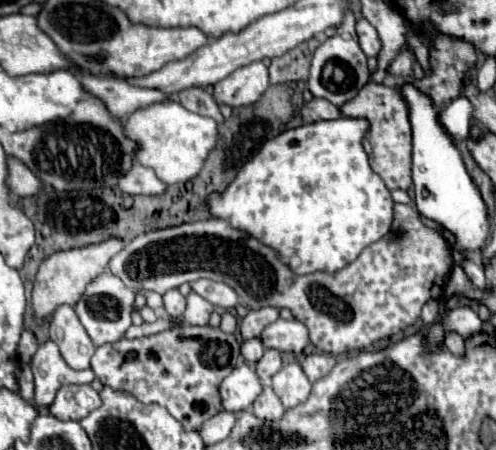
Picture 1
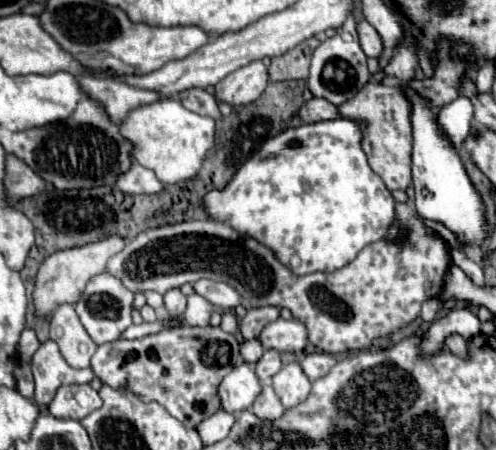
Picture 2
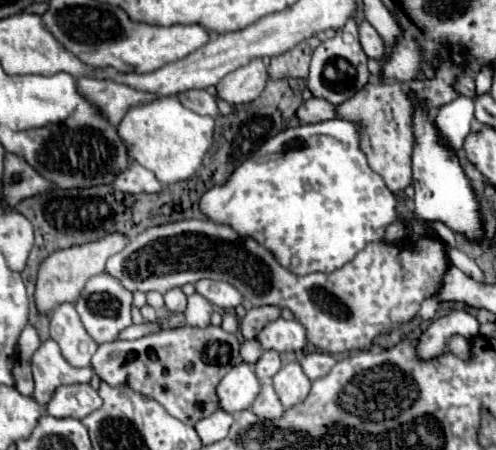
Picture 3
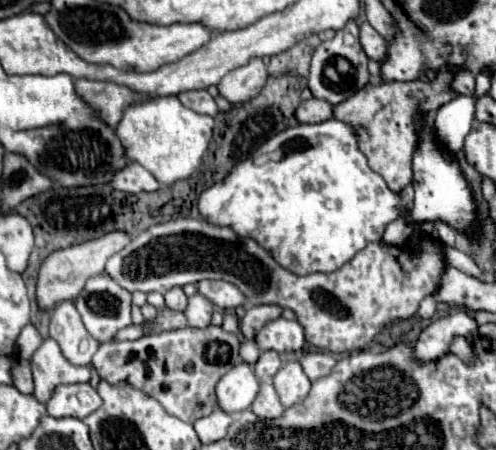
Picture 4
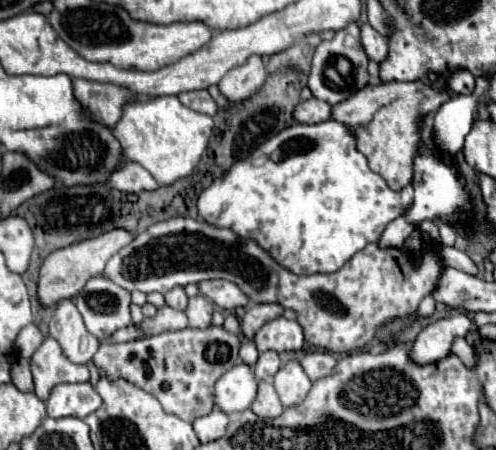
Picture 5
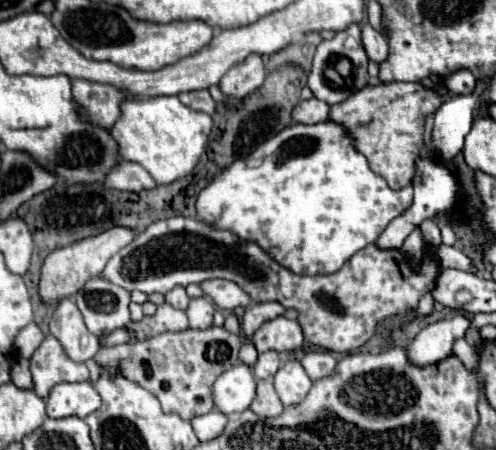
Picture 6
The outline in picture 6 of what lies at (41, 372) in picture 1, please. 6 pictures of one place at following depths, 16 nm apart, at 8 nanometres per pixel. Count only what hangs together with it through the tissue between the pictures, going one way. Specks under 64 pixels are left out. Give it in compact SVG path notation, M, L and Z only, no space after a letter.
M46 336L40 348L30 358L30 372L34 378L34 392L48 398L48 392L60 382L86 382L90 378L86 364L72 362L54 336Z

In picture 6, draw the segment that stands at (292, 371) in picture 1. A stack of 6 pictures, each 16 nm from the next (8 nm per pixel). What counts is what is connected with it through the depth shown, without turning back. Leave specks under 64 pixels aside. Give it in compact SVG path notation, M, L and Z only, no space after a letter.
M298 360L286 362L274 376L274 388L284 406L300 404L300 400L304 400L304 396L308 394L310 386L312 382Z

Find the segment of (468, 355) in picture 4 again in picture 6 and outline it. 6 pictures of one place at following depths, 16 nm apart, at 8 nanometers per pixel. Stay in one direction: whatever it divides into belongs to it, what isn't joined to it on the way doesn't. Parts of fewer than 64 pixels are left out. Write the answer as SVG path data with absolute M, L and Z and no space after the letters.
M458 338L452 346L452 352L462 360L462 364L466 368L476 368L476 362L478 362L478 354L476 354L476 348L470 346L464 338Z

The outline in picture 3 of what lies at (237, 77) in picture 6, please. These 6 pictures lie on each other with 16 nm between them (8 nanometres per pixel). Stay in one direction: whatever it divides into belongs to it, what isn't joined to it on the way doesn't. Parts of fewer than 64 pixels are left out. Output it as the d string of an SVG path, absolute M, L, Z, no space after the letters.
M252 60L252 64L246 64L216 84L218 98L226 100L228 104L248 104L256 100L268 82L268 70L262 60Z

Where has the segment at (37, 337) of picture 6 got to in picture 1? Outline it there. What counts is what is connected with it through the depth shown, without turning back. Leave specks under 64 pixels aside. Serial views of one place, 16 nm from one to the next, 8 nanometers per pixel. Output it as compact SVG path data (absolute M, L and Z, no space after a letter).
M24 332L22 338L20 338L20 344L18 344L18 356L24 364L30 364L34 352L38 350L38 344L36 344L36 338L32 332Z

